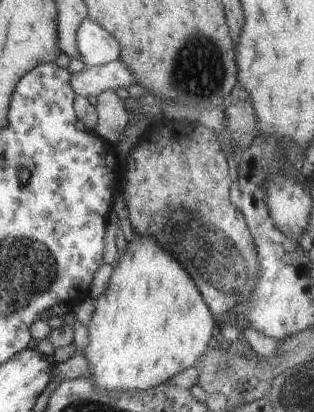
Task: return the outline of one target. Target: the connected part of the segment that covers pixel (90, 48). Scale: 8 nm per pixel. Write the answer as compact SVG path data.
M85 17L77 30L79 57L85 65L99 66L117 60L121 51L119 43L91 17Z

